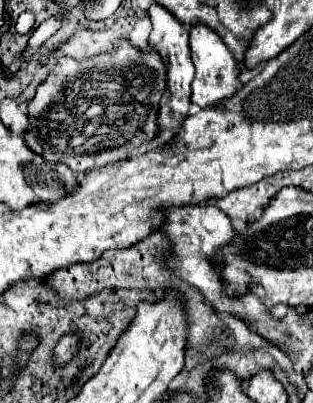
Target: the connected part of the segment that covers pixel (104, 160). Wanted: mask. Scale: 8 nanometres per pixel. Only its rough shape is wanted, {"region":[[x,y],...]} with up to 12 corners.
{"region":[[119,41],[59,59],[25,143],[91,171],[157,131],[165,65]]}

